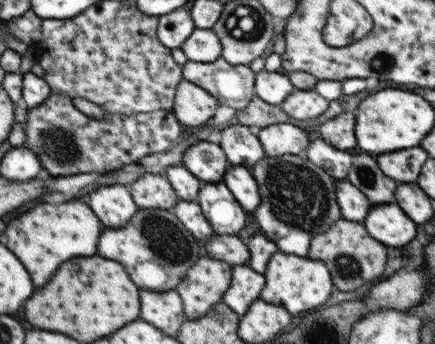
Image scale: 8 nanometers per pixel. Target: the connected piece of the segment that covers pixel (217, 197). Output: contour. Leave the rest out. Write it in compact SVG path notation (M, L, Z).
M225 183L203 184L196 202L213 231L221 235L236 235L245 227L247 213Z

